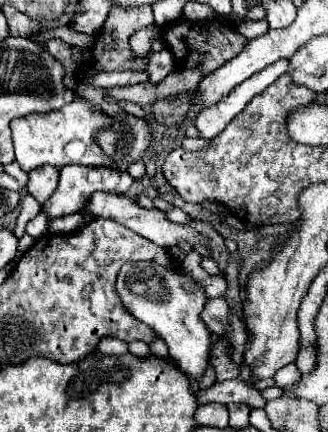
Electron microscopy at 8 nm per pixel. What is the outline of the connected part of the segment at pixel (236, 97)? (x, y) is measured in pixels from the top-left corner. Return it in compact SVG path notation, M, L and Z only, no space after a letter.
M278 61L274 65L268 65L262 73L250 77L250 81L244 81L230 93L230 97L224 97L218 105L210 109L202 109L196 117L196 127L200 131L200 137L212 139L218 133L226 129L226 125L246 107L250 97L262 93L270 83L274 83L282 73L286 73L286 61Z

